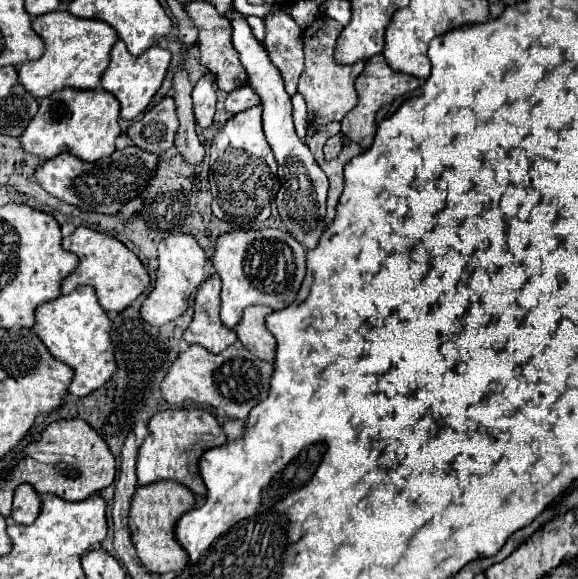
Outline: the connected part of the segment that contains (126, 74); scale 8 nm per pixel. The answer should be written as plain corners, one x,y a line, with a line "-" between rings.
118,40
112,46
110,64
108,64
108,68
104,70
104,74
100,78
100,86
106,92
110,92
110,94
114,94
118,98
118,102
120,102
120,116
124,120
134,120
148,108
152,96
158,92
158,88
160,88
160,84
162,84
162,80
166,76
168,64
170,64
170,52
164,50
164,48
152,46
144,54
132,56
126,50
126,46
122,44
122,40

